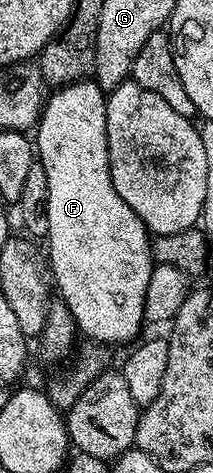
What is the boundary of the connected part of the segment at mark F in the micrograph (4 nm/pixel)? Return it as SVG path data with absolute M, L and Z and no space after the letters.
M85 80L83 82L71 82L69 86L61 86L55 92L47 95L44 103L44 111L40 113L40 121L36 123L34 127L34 150L38 155L38 161L46 168L46 181L50 183L50 196L48 197L48 237L46 239L46 245L48 245L48 254L46 250L46 258L50 263L50 278L56 286L60 289L59 297L62 299L65 306L68 307L68 311L72 314L72 321L76 323L77 331L85 339L93 342L99 342L101 344L113 344L112 342L128 342L132 344L141 337L140 325L145 325L146 319L144 316L144 305L146 304L146 284L150 284L150 276L152 275L153 261L152 261L152 238L150 237L150 231L142 224L142 220L138 216L138 212L134 212L134 208L130 208L130 204L126 204L126 200L122 200L122 196L118 196L118 192L114 188L112 183L112 177L110 176L110 168L108 167L108 141L106 140L106 94L105 91L100 89L100 86L95 80Z

